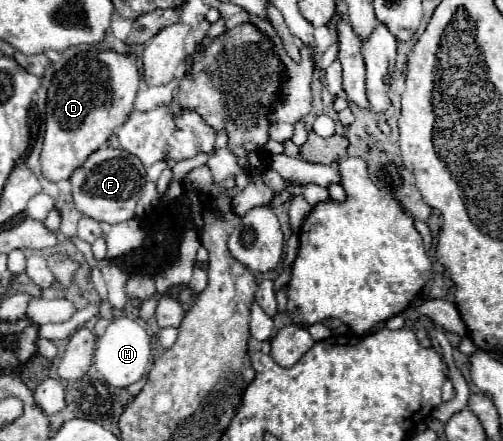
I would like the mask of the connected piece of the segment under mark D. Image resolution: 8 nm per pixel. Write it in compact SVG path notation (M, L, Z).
M88 51L78 53L62 71L58 71L52 79L52 85L48 89L48 105L46 105L46 137L42 147L42 175L50 181L62 181L68 179L74 169L84 165L84 161L98 151L108 137L114 133L116 127L120 127L134 109L134 97L140 83L136 57L130 51L128 55L120 55L116 51Z

